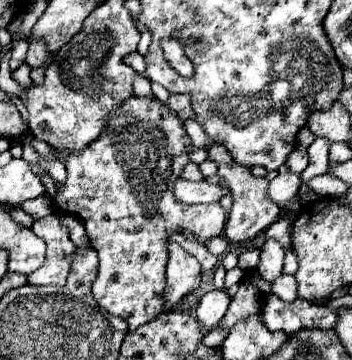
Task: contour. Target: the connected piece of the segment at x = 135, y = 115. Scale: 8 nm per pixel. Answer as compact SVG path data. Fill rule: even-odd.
M130 96L108 118L108 128L102 138L96 138L86 150L78 154L58 154L52 148L56 160L66 166L64 184L56 186L52 200L54 214L76 216L86 226L86 234L100 256L98 278L92 284L94 300L112 316L120 316L128 322L130 332L138 326L158 318L164 312L164 270L168 262L168 238L174 232L190 230L198 242L208 242L222 234L226 224L226 210L219 202L211 204L182 204L174 198L174 182L190 162L192 142L184 130L184 122L170 112L166 104L154 96Z

